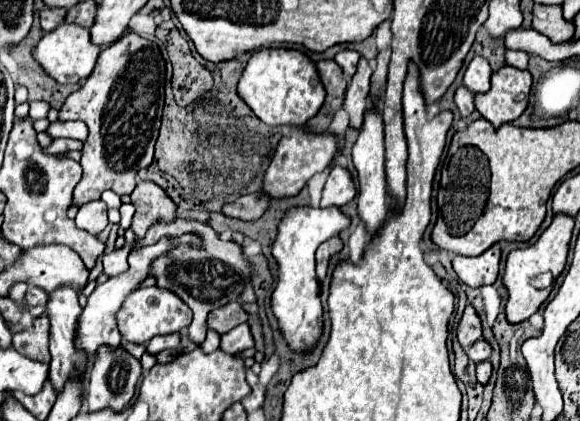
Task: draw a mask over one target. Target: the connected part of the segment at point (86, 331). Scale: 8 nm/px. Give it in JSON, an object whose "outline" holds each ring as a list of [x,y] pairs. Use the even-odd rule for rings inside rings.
{"outline":[[[185,233],[181,237],[161,237],[155,245],[147,245],[147,247],[137,245],[129,253],[129,269],[117,277],[111,277],[107,283],[95,287],[95,291],[89,295],[87,307],[83,309],[81,319],[79,319],[79,327],[77,327],[77,347],[81,347],[89,355],[89,361],[93,359],[99,345],[117,347],[121,343],[121,331],[117,331],[117,309],[121,309],[121,303],[127,299],[127,295],[133,293],[135,289],[139,289],[139,285],[149,277],[151,263],[155,259],[167,255],[169,251],[173,251],[179,245],[191,245],[191,247],[201,249],[201,237],[193,235],[193,233]]]}

